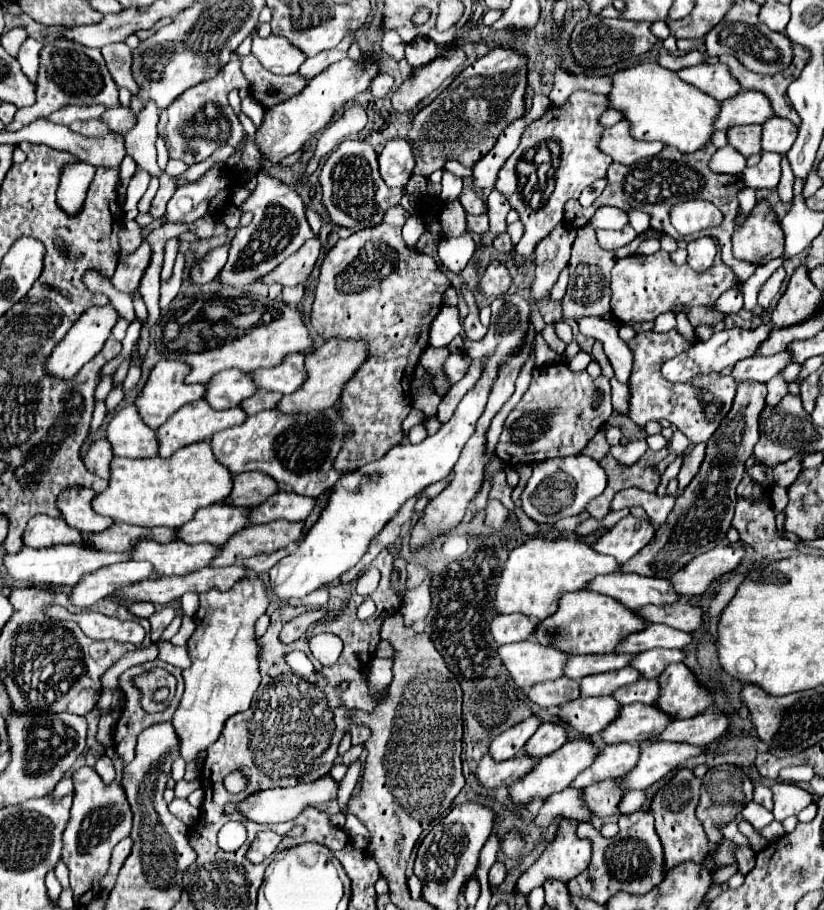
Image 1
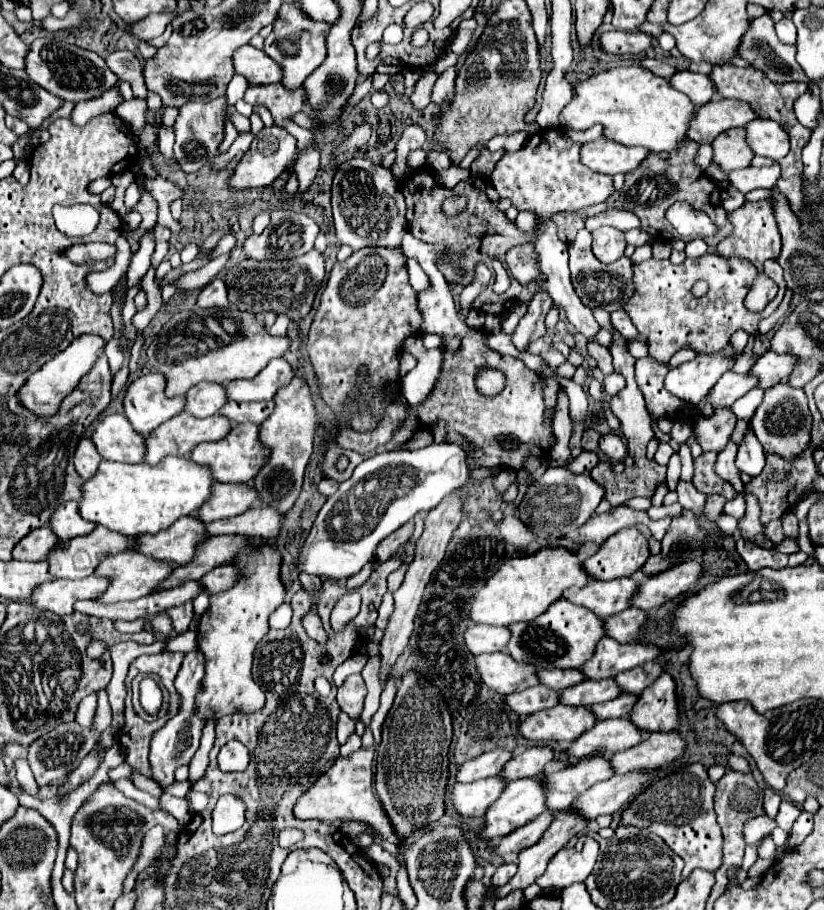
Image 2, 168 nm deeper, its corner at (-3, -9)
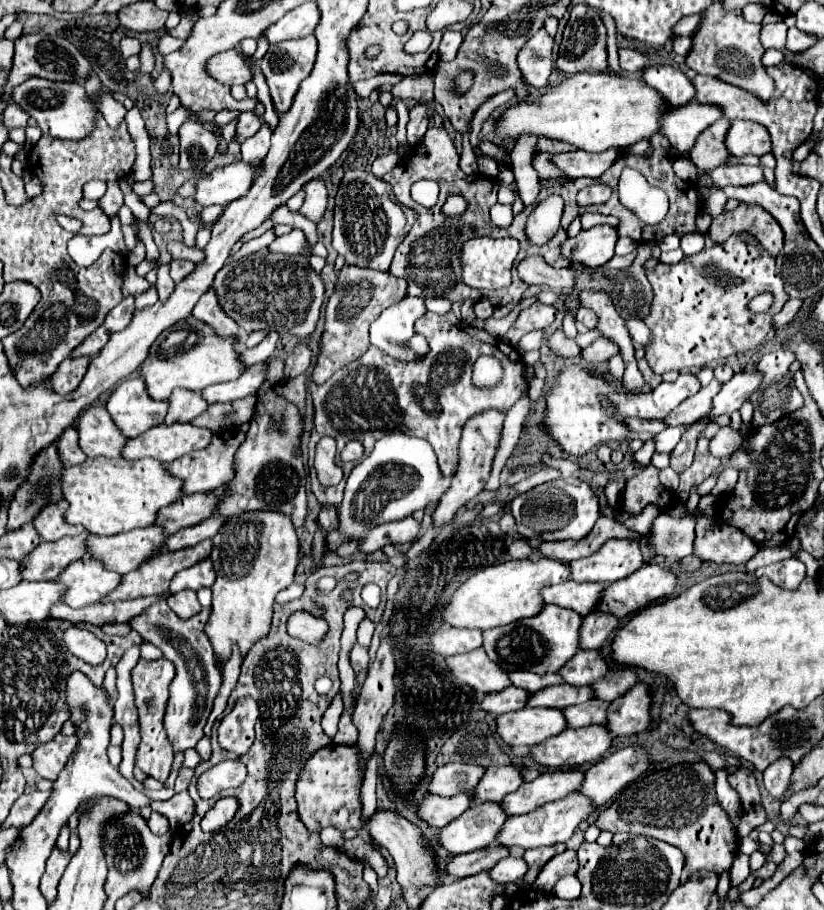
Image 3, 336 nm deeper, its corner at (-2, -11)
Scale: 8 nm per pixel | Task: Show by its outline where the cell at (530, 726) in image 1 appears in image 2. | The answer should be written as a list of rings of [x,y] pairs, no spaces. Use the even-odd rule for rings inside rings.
[[[496,748],[490,752],[480,754],[478,758],[464,762],[458,768],[458,782],[474,782],[480,778],[490,778],[490,776],[500,776],[502,768],[506,762],[512,758],[512,750],[506,748]]]

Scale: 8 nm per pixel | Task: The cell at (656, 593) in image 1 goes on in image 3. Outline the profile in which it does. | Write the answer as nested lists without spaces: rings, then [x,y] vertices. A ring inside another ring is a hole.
[[[565,580],[561,584],[547,586],[541,592],[541,596],[543,596],[543,602],[571,608],[581,616],[587,616],[589,612],[595,610],[595,604],[599,602],[603,588],[607,588],[607,584],[577,584],[573,580]]]

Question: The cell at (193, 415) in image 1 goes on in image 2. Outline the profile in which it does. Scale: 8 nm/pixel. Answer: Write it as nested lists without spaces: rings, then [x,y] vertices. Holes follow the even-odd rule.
[[[180,412],[176,418],[170,418],[168,422],[164,422],[164,426],[156,428],[150,436],[146,436],[146,458],[144,460],[154,466],[166,456],[186,456],[200,442],[214,442],[218,438],[224,438],[224,434],[228,434],[230,430],[232,430],[232,422],[224,416],[200,420],[200,418],[194,418],[188,412]]]

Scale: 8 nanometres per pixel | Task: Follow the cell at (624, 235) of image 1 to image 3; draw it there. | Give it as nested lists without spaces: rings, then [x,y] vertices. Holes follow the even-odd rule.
[[[595,226],[581,230],[575,238],[567,238],[561,244],[561,256],[571,264],[579,262],[589,268],[603,266],[611,260],[617,242],[617,232],[613,226]]]

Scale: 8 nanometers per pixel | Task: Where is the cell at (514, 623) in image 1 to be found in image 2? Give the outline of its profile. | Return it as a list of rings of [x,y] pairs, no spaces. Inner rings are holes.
[[[476,624],[468,628],[468,634],[464,634],[468,650],[472,654],[482,654],[482,652],[500,652],[506,648],[510,640],[510,630],[508,628],[498,628],[498,626],[484,626]]]

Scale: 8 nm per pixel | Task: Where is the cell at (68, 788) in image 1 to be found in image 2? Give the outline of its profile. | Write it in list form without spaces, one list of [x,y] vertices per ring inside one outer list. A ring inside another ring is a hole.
[[[16,760],[14,762],[14,768],[16,770],[16,778],[20,783],[22,789],[29,795],[40,799],[39,787],[34,779],[34,776],[28,765],[27,760]]]

